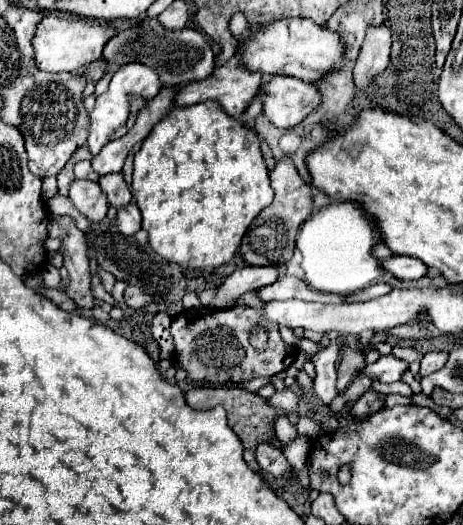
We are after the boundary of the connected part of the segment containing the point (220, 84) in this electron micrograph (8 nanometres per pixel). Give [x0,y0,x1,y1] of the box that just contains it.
[174,54,262,118]

